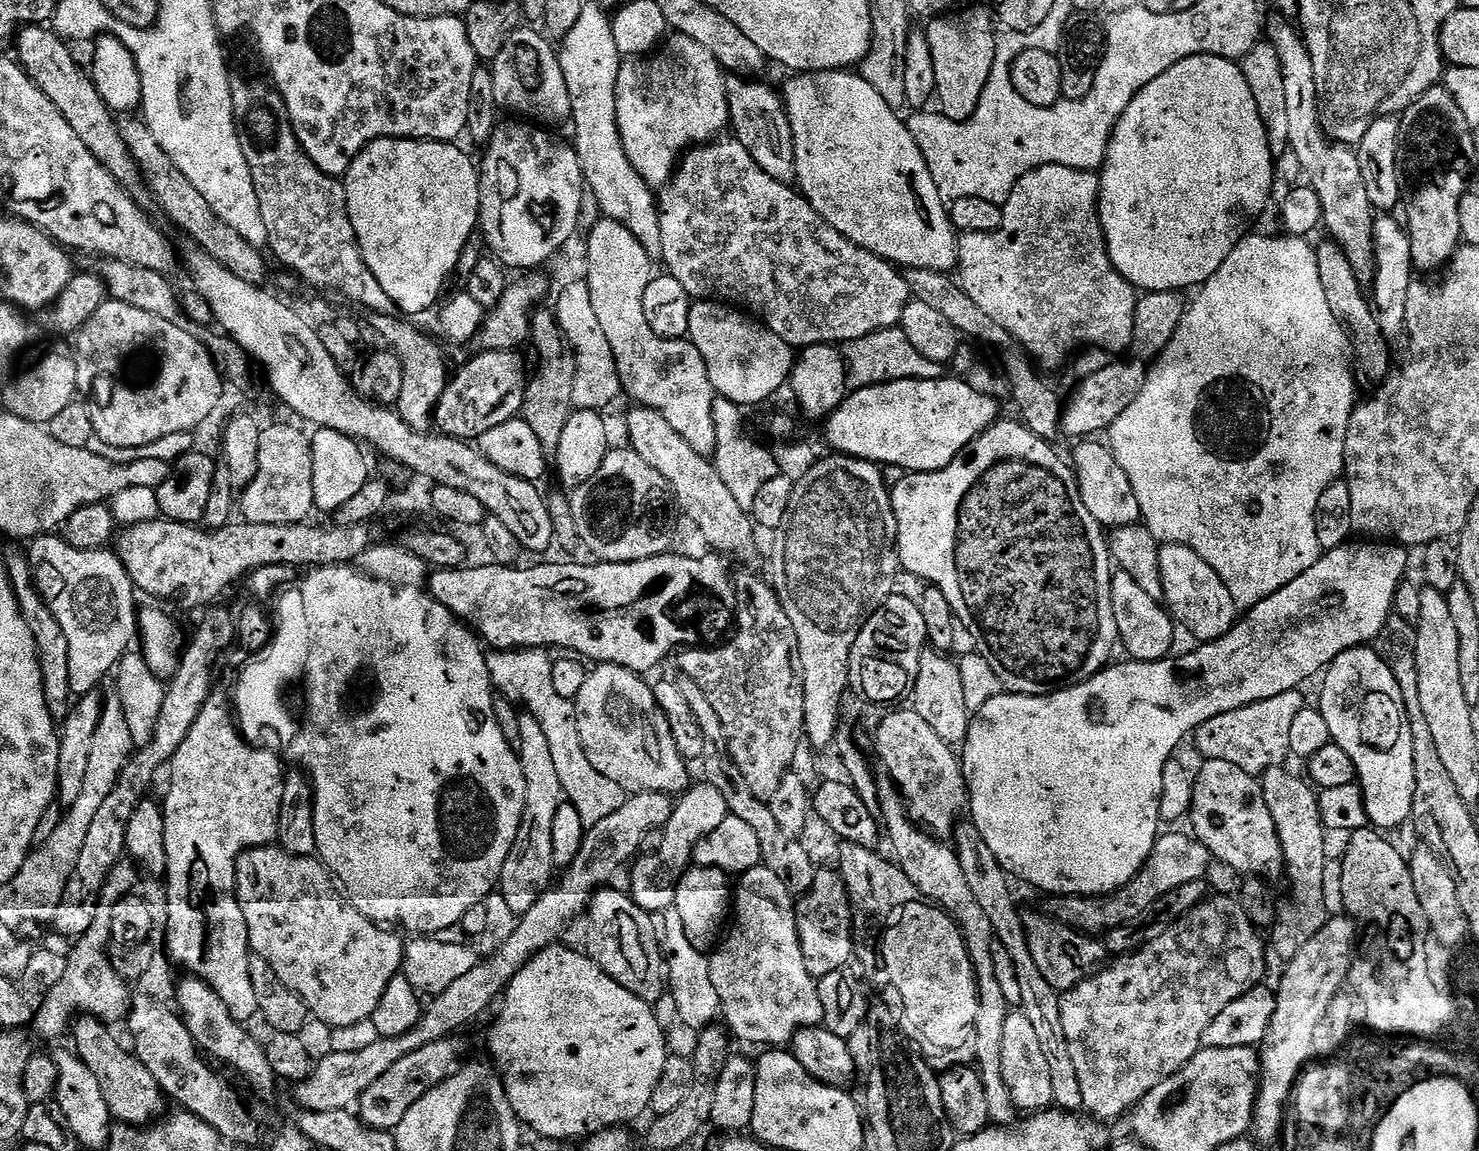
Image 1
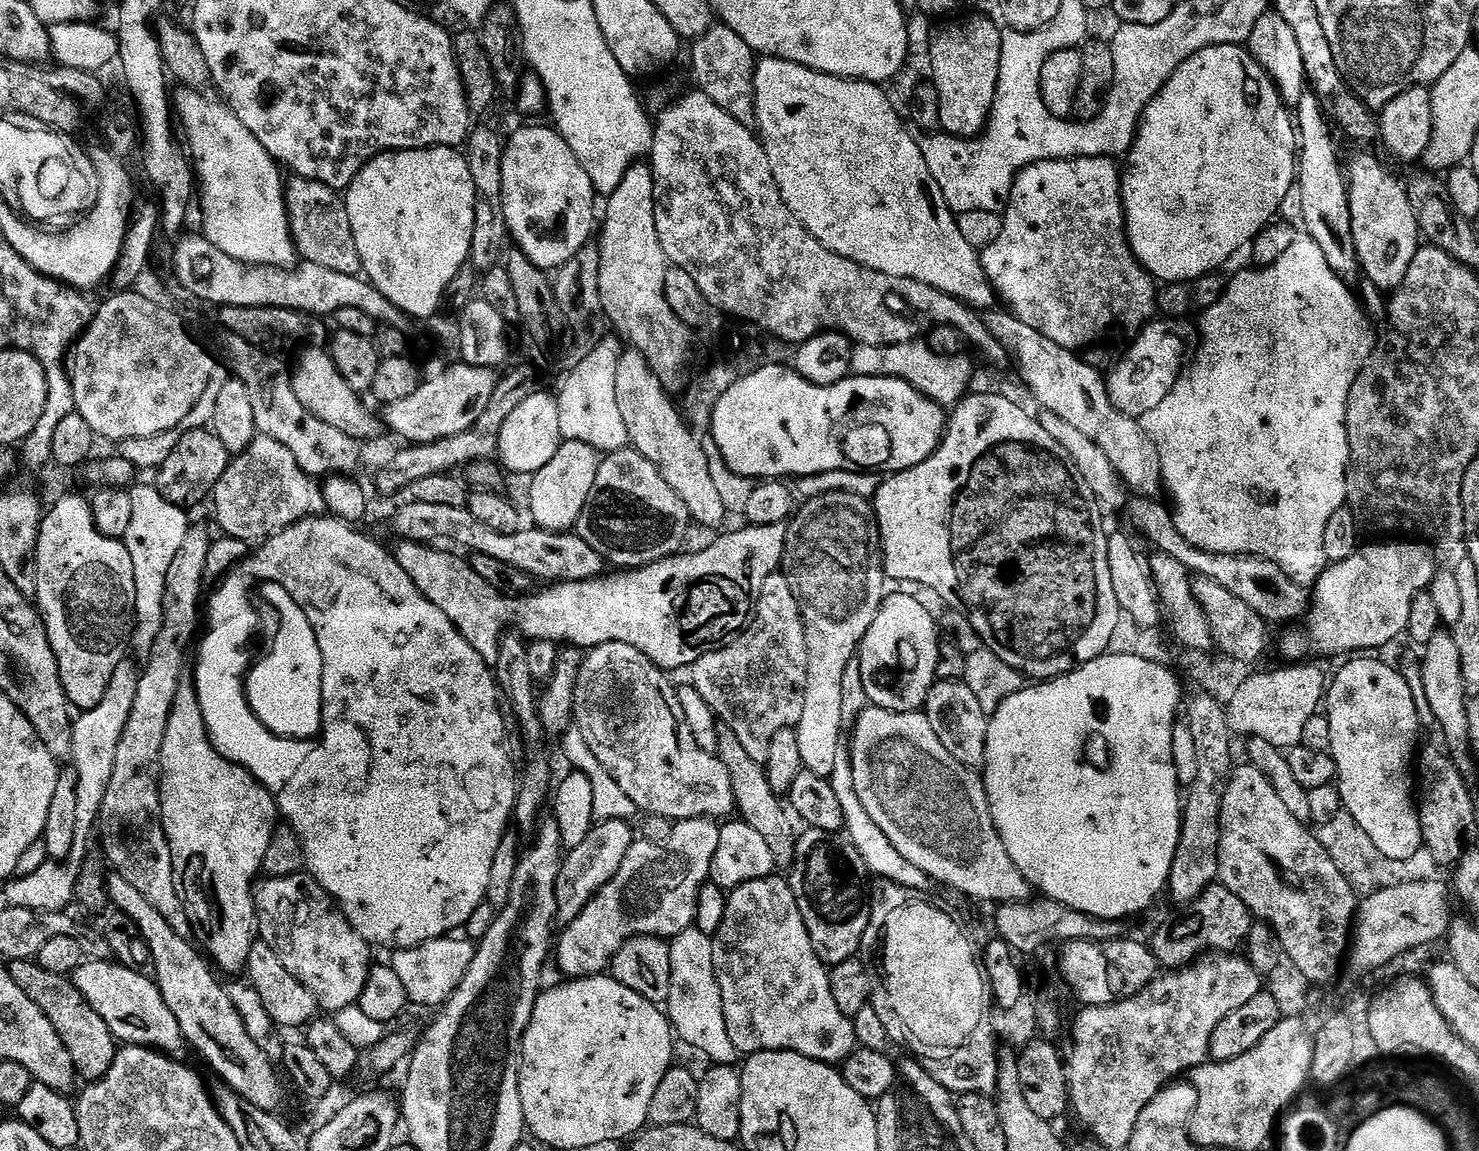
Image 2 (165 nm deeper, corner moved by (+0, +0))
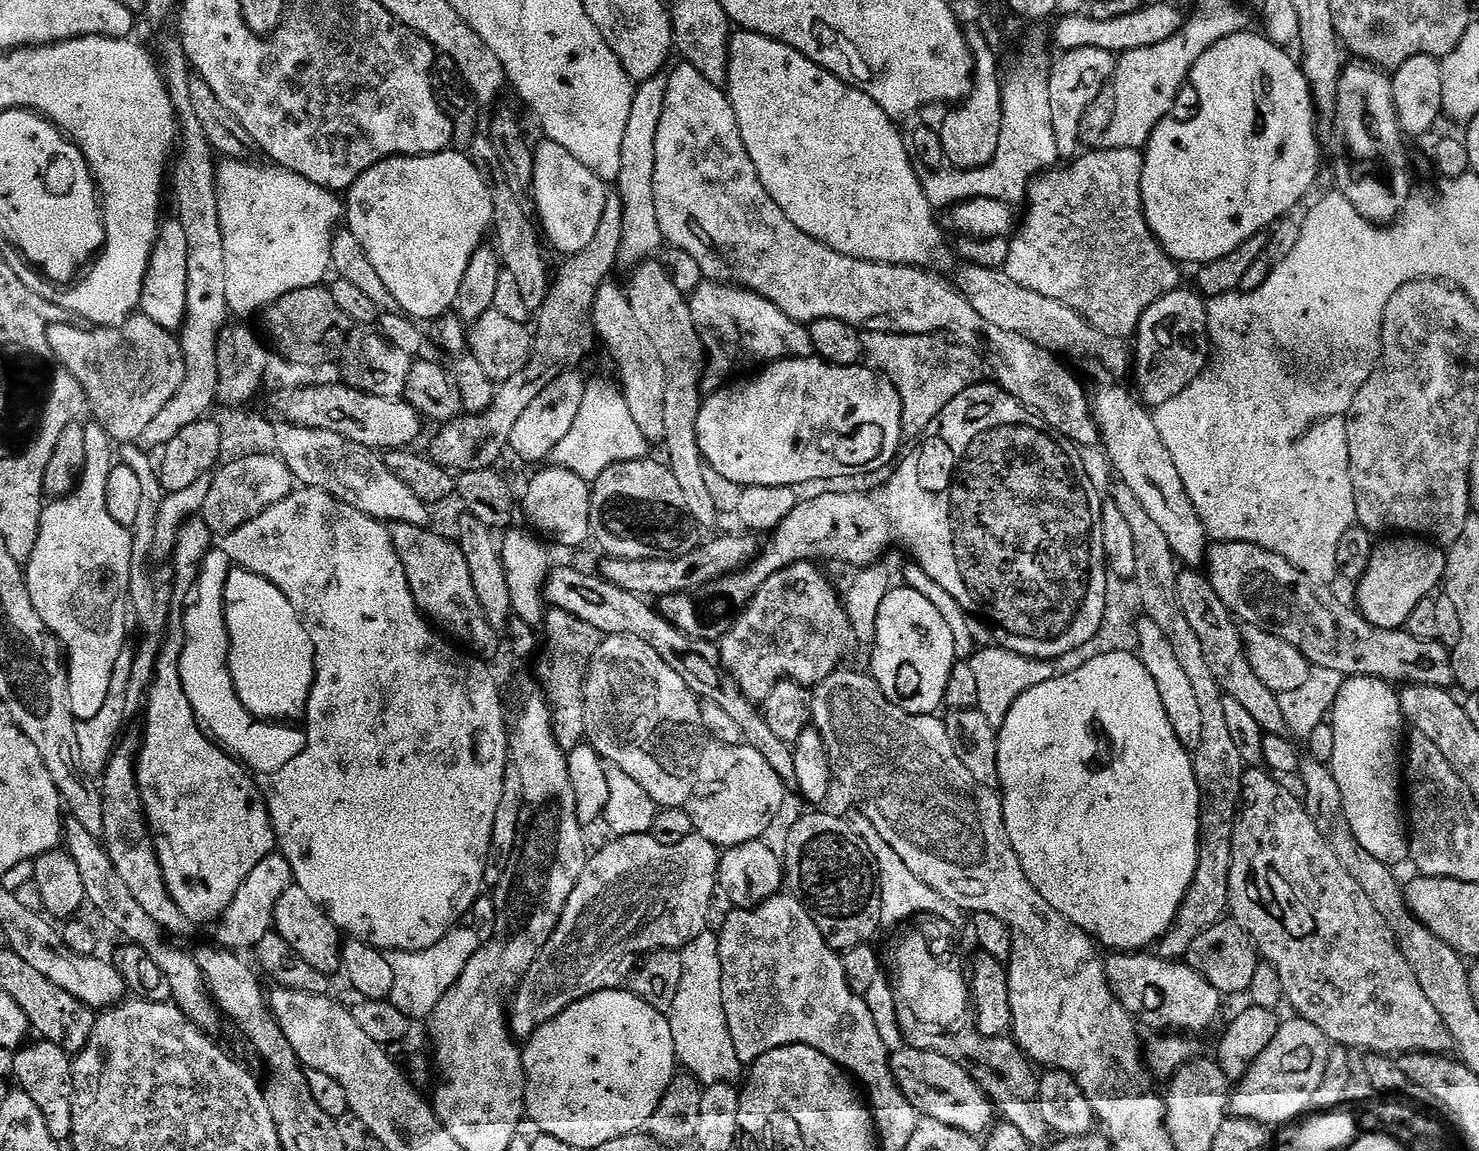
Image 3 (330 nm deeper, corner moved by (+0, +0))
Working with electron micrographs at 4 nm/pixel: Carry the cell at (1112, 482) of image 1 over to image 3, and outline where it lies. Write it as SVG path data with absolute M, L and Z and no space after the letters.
M1222 540L1209 543L1206 557L1206 575L1210 586L1214 586L1214 594L1222 598L1229 612L1237 621L1253 624L1274 638L1282 638L1282 642L1290 642L1294 650L1306 657L1312 668L1335 670L1343 676L1369 676L1386 680L1393 686L1419 686L1421 688L1443 688L1448 690L1455 685L1452 653L1439 640L1423 640L1414 638L1406 630L1398 628L1379 628L1366 622L1355 607L1347 608L1338 597L1332 596L1331 587L1306 578L1286 558L1278 558L1265 548L1259 548L1246 542L1230 542Z

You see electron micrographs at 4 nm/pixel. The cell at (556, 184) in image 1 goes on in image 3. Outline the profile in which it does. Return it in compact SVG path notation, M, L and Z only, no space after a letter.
M547 138L541 141L534 148L536 157L531 199L536 200L535 215L547 247L549 244L554 251L561 252L561 257L567 258L578 254L578 250L583 250L594 239L610 188L603 176L594 174L594 170L586 170L570 150Z

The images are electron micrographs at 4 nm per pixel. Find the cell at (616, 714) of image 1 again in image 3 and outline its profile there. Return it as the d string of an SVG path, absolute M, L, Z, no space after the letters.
M604 636L601 639L584 679L584 705L586 706L586 730L584 734L587 743L591 744L600 759L618 766L626 774L630 774L630 778L634 778L634 782L638 782L638 786L642 786L642 790L646 790L646 794L650 794L652 801L661 809L677 808L688 814L693 829L702 838L706 838L711 844L716 845L717 849L733 848L751 840L761 839L765 835L763 832L771 826L772 819L779 814L780 807L784 804L784 796L786 796L782 778L774 772L773 767L766 762L766 759L762 758L758 751L752 749L750 745L743 742L723 744L715 740L704 728L702 714L700 713L701 701L686 686L682 678L658 656L653 647L646 646L646 643L642 642L641 639L622 636Z

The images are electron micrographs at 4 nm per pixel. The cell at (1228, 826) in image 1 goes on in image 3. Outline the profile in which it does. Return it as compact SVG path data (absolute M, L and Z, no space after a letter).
M1252 766L1245 771L1240 788L1240 806L1232 835L1232 865L1230 866L1230 886L1228 887L1228 906L1231 919L1236 921L1238 926L1251 938L1253 945L1261 957L1267 963L1272 964L1274 970L1278 972L1281 979L1281 990L1286 1004L1293 1008L1295 1015L1299 1019L1310 1022L1322 1030L1322 1034L1333 1045L1359 1050L1364 1054L1375 1054L1378 1056L1407 1056L1414 1052L1426 1052L1430 1056L1448 1054L1453 1051L1452 1035L1450 1030L1446 1030L1446 1022L1434 1010L1430 1003L1430 998L1426 998L1426 993L1422 991L1422 986L1418 982L1418 977L1414 975L1414 970L1410 970L1410 962L1402 954L1402 950L1396 941L1396 935L1390 930L1386 918L1378 914L1378 909L1370 903L1370 898L1366 898L1366 893L1362 891L1362 886L1354 882L1354 878L1338 862L1338 854L1322 838L1322 830L1314 826L1314 818L1305 810L1301 797L1296 796L1288 788L1283 788L1281 781L1275 775Z

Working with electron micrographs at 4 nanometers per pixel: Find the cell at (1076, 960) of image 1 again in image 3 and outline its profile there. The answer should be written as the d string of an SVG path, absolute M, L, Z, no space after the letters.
M1141 950L1138 952L1116 952L1115 954L1109 955L1104 960L1104 973L1108 979L1108 989L1116 996L1118 1002L1122 1002L1122 1006L1127 1012L1133 1016L1141 1025L1149 1024L1152 1028L1164 1028L1160 1030L1167 1030L1172 1034L1196 1034L1192 1032L1208 1032L1216 1023L1220 1020L1220 1011L1223 1010L1224 1004L1226 1004L1225 997L1221 996L1218 990L1214 990L1214 986L1210 986L1210 982L1206 982L1206 978L1202 978L1202 974L1198 974L1191 968L1186 962L1177 962L1174 960L1163 960L1158 955L1149 954L1147 951Z

